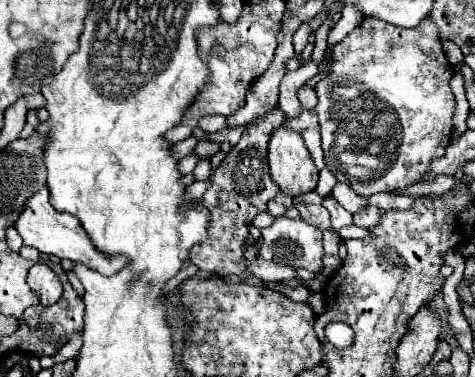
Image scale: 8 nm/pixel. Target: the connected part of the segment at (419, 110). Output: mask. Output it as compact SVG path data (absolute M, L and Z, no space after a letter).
M365 18L353 32L349 32L339 44L335 44L331 72L315 86L317 98L319 98L315 110L319 114L325 164L333 172L337 182L349 184L359 196L369 198L377 192L389 192L389 190L409 186L411 178L415 178L415 174L423 174L423 170L427 170L427 162L431 162L431 158L437 158L439 154L443 154L443 150L449 146L449 136L451 136L451 130L453 130L453 114L455 114L455 104L457 104L455 94L449 86L451 78L453 78L453 68L451 68L451 64L449 64L449 60L443 52L443 46L441 46L441 40L439 40L439 30L435 30L435 24L431 20L423 22L423 26L407 30L407 28L387 24L379 18Z

